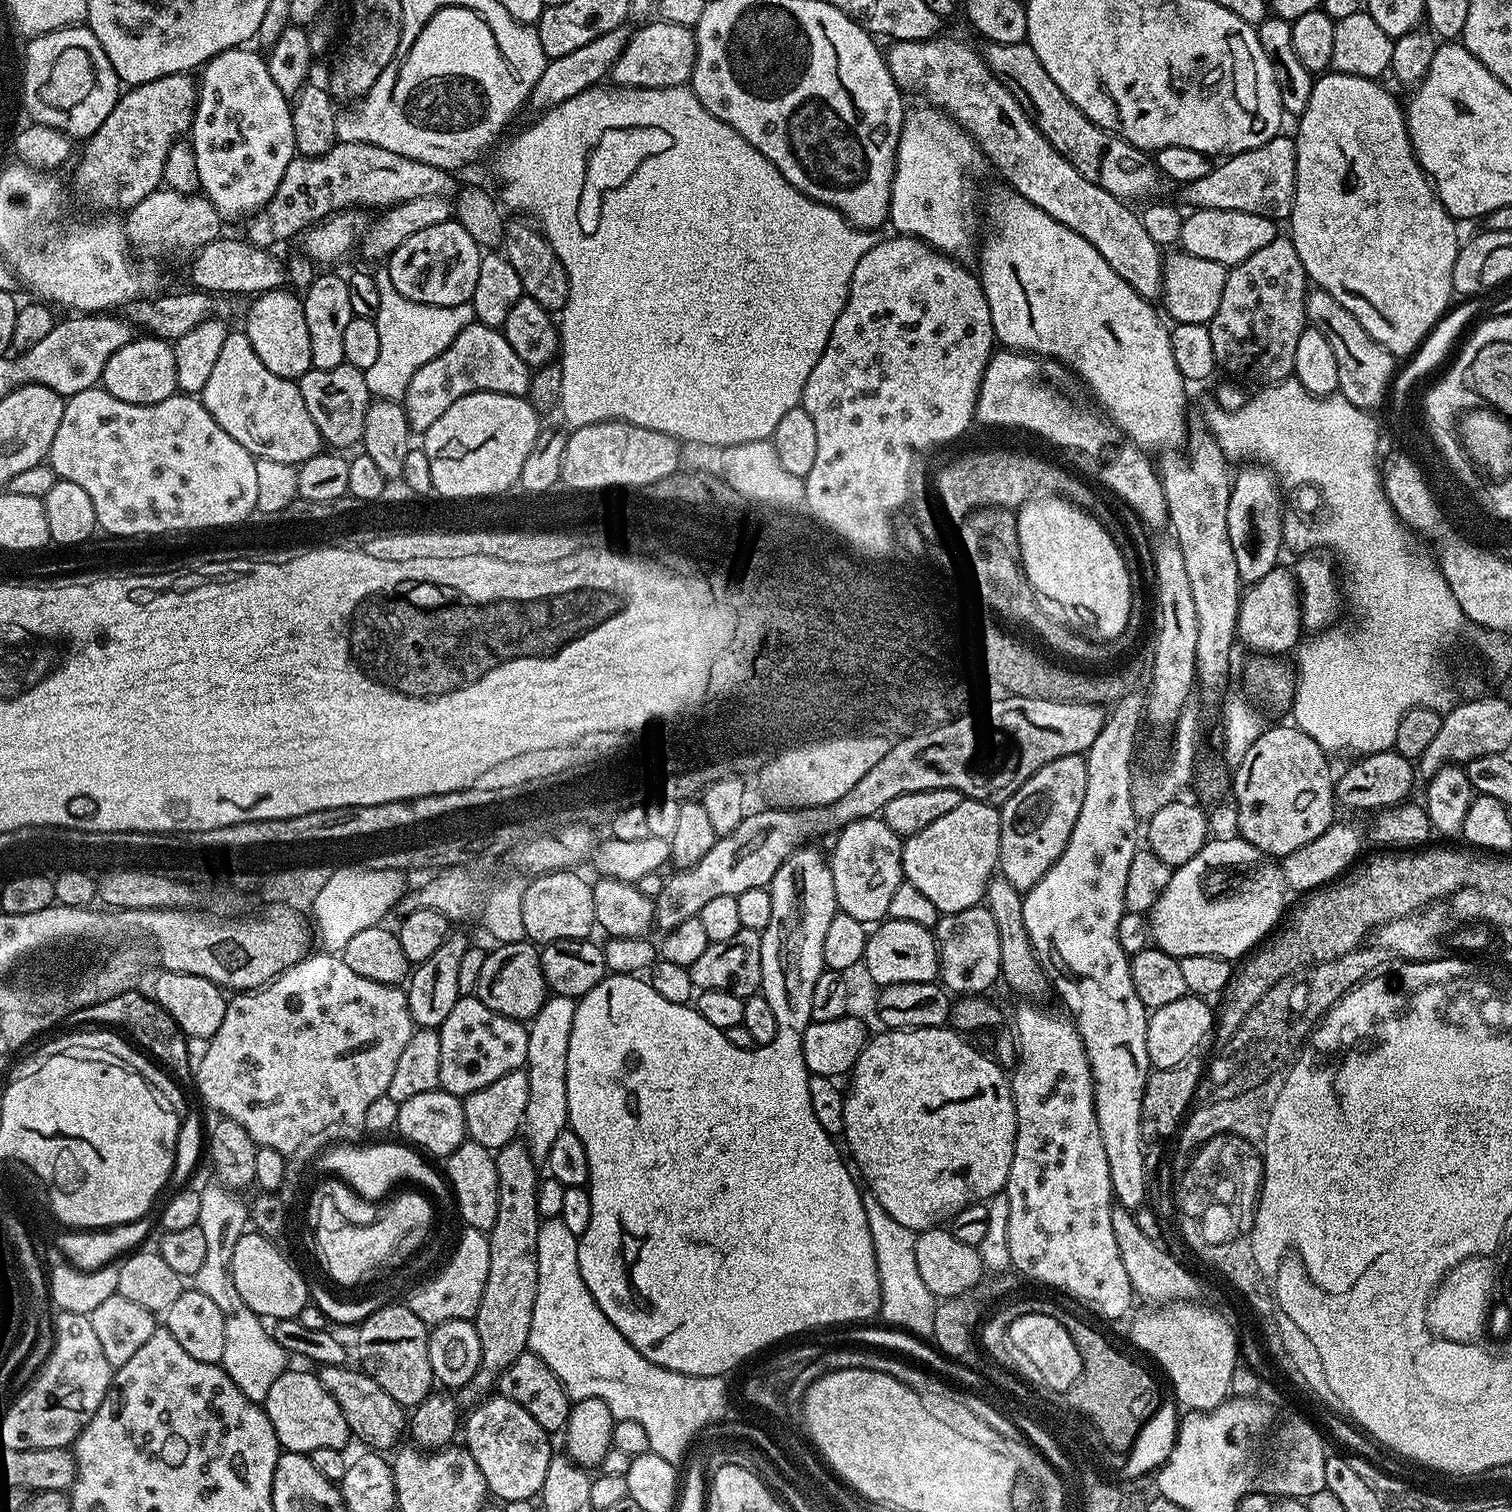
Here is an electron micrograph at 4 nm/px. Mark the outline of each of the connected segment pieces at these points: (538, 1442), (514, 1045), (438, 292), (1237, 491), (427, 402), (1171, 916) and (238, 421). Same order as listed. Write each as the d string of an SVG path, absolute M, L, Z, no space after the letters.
M493 1394L488 1397L487 1400L483 1401L479 1406L473 1407L472 1412L468 1417L463 1417L462 1420L462 1444L463 1447L468 1449L468 1452L474 1458L474 1462L478 1462L478 1470L482 1470L482 1478L486 1478L486 1486L488 1487L489 1493L493 1497L496 1496L500 1499L500 1502L507 1502L509 1500L532 1500L533 1498L539 1497L540 1491L542 1490L542 1482L546 1482L546 1466L550 1466L550 1458L554 1455L554 1448L550 1441L549 1433L542 1430L542 1426L538 1426L538 1422L534 1422L534 1418L530 1418L530 1414L526 1414L526 1410L522 1410L522 1406L518 1406L518 1402L510 1402L510 1398L499 1394Z
M461 995L460 1001L450 1010L446 1022L438 1029L442 1042L442 1066L440 1067L440 1088L443 1091L465 1098L482 1090L482 1086L490 1086L490 1082L498 1082L502 1074L510 1074L526 1065L526 1042L528 1041L527 1027L519 1020L490 1010L484 1003L477 1000L475 995Z
M455 219L442 222L438 226L426 226L426 230L418 230L418 234L410 234L398 250L387 257L386 267L396 291L414 302L433 304L436 307L452 307L469 303L474 294L474 285L478 283L478 266L482 249L480 245L466 234L466 230Z
M1244 466L1240 473L1235 473L1230 494L1230 506L1226 506L1226 526L1230 534L1230 546L1234 550L1234 558L1238 562L1238 574L1241 585L1247 586L1258 582L1258 578L1266 578L1270 570L1281 563L1280 548L1285 547L1284 518L1286 509L1280 501L1281 485L1275 475L1263 466Z
M479 322L470 323L458 334L450 346L442 351L436 358L426 362L410 380L408 389L402 399L404 413L408 415L408 425L413 433L422 434L458 398L475 392L497 392L507 396L527 397L528 387L532 381L532 372L518 354L506 342L503 331L499 328L491 328Z
M1231 835L1225 840L1209 839L1202 850L1190 858L1190 862L1173 871L1170 882L1166 882L1166 890L1162 890L1158 902L1154 902L1150 913L1150 940L1166 954L1177 958L1210 954L1236 962L1247 957L1281 923L1286 912L1286 885L1284 875L1280 873L1280 864L1240 835Z
M242 330L229 331L226 342L222 342L222 351L214 362L214 371L202 393L206 410L234 438L234 442L242 442L251 456L270 462L286 462L297 466L314 458L325 447L325 442L318 434L318 426L314 426L314 418L310 418L306 410L306 402L302 402L302 394L297 381L278 378L271 370L262 366L262 358L254 354L254 346L250 346L250 338Z

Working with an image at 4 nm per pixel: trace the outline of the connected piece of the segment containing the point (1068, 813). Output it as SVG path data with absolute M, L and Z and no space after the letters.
M1083 755L1063 756L1038 770L1025 784L1016 791L1000 809L1000 862L999 875L1005 876L1021 894L1030 891L1037 882L1058 862L1062 850L1066 850L1066 842L1070 842L1070 834L1074 830L1074 822L1078 822L1078 814L1082 811L1082 802L1086 798L1086 782L1088 781L1088 762Z

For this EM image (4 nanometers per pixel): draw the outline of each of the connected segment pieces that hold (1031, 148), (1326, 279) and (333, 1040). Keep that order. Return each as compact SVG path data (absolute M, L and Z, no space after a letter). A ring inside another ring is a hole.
M941 34L931 40L898 40L887 45L886 59L888 69L894 78L894 82L905 93L917 92L920 98L934 108L943 108L944 113L953 116L962 125L979 145L985 157L1000 170L1005 176L1007 185L1013 192L1017 192L1022 198L1029 200L1038 210L1046 210L1050 218L1062 222L1062 226L1070 226L1074 234L1082 234L1106 262L1110 262L1110 270L1118 274L1118 278L1126 278L1130 286L1138 294L1142 294L1147 300L1155 301L1164 290L1164 256L1160 245L1150 239L1146 229L1142 226L1139 215L1131 212L1129 205L1110 194L1110 190L1102 190L1102 186L1094 186L1090 178L1082 178L1078 170L1066 157L1034 126L1034 122L1022 110L1018 98L1006 90L1006 86L992 73L990 66L984 61L981 49L967 44L964 40L955 40L952 36Z
M1329 70L1319 77L1312 85L1310 102L1306 110L1299 116L1300 124L1294 131L1296 142L1296 193L1294 194L1294 210L1290 217L1292 233L1290 239L1294 250L1298 250L1298 258L1302 258L1302 266L1306 270L1309 281L1315 287L1328 292L1334 302L1346 306L1358 322L1362 322L1362 330L1377 340L1393 358L1411 357L1416 349L1427 338L1432 328L1449 311L1453 303L1454 289L1452 286L1452 271L1456 255L1462 247L1462 240L1456 237L1457 221L1442 206L1436 197L1436 190L1428 175L1420 169L1416 161L1416 151L1412 149L1412 140L1408 136L1408 121L1405 109L1380 85L1379 79L1355 76L1350 73L1340 73Z
M316 950L307 956L303 956L297 964L290 966L285 972L278 973L278 975L274 977L271 982L264 985L264 987L254 988L247 992L236 992L233 997L228 1000L226 1014L222 1017L222 1026L218 1026L216 1033L208 1037L206 1043L203 1045L203 1048L205 1048L204 1053L200 1056L200 1060L198 1056L198 1063L194 1068L194 1076L196 1072L196 1088L200 1091L201 1098L204 1099L214 1111L220 1112L216 1114L219 1114L225 1120L233 1120L234 1122L238 1122L240 1126L245 1127L246 1134L250 1134L250 1138L256 1145L259 1147L269 1147L271 1150L276 1150L287 1158L292 1158L295 1152L302 1151L315 1136L320 1136L323 1132L328 1132L331 1128L338 1127L339 1124L344 1128L352 1128L355 1124L356 1127L363 1125L364 1119L366 1118L366 1110L374 1103L374 1098L378 1098L387 1093L388 1087L390 1086L390 1078L394 1074L394 1069L398 1067L398 1058L402 1055L402 1050L406 1047L406 1042L410 1042L414 1031L410 1006L408 1005L408 993L403 987L394 984L383 984L382 982L370 982L370 978L362 978L362 974L354 974L354 970L350 970L350 966L346 966L343 955L333 954L323 950Z

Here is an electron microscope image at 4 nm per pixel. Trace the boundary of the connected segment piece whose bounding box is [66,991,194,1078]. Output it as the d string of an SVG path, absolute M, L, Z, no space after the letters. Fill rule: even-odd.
M143 992L119 994L118 997L108 998L106 1001L97 999L89 1008L81 1006L72 1012L66 1020L67 1023L72 1023L69 1024L72 1026L103 1026L105 1029L119 1030L121 1033L127 1034L157 1064L167 1068L177 1078L183 1078L187 1072L189 1075L190 1069L193 1067L193 1057L192 1060L188 1057L189 1037L185 1036L183 1030L178 1026L178 1022L174 1022L174 1018L170 1018L170 1014L166 1014L166 1010L162 1010L162 1006L157 1000L152 1000Z

